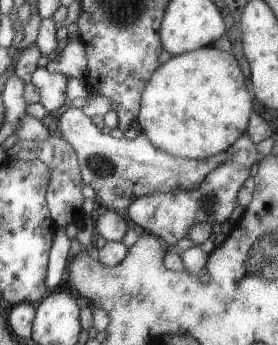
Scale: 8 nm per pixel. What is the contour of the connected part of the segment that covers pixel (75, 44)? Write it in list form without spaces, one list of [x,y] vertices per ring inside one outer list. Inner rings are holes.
[[[73,30],[70,31],[68,43],[63,51],[64,58],[60,58],[58,63],[50,58],[45,66],[49,73],[56,72],[63,74],[65,77],[85,78],[87,59],[79,37]]]

